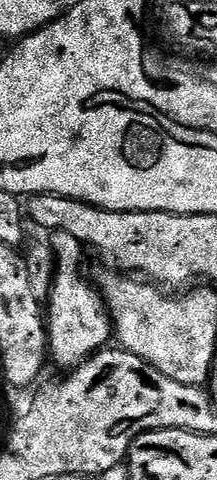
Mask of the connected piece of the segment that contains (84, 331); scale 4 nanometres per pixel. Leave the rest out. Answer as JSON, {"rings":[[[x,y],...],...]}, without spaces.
{"rings":[[[57,234],[51,240],[53,255],[56,261],[56,273],[53,281],[52,292],[47,299],[47,335],[49,338],[48,355],[64,370],[72,370],[78,364],[89,359],[94,352],[100,352],[111,340],[111,317],[106,309],[105,302],[100,292],[92,283],[89,284],[81,277],[81,252],[83,245],[75,238],[64,234]]]}

